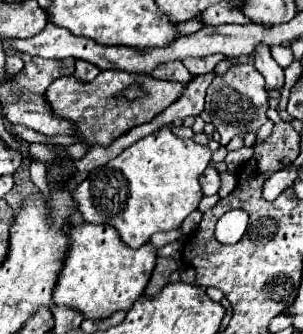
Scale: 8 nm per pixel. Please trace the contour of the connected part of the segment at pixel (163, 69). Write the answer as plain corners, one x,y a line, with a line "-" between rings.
182,61
164,63
157,67
157,69
154,69
150,75
156,79
167,79
183,83
188,82
192,78

